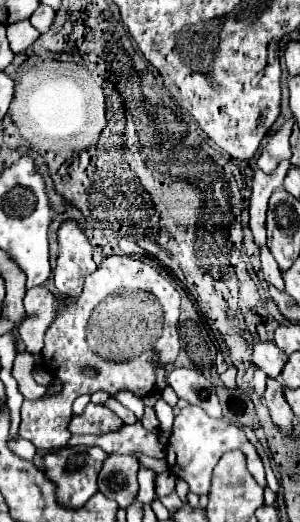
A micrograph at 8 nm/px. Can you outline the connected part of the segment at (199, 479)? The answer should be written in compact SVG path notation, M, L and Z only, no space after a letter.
M194 405L184 407L174 417L172 435L170 435L170 441L168 441L168 447L166 447L166 461L168 461L170 471L176 477L184 479L188 483L188 487L190 487L192 493L206 495L208 489L210 489L210 477L212 477L214 465L220 461L220 457L226 451L232 451L232 449L240 449L246 455L248 471L252 473L252 477L256 479L256 483L262 489L266 489L266 477L264 477L262 457L258 455L256 447L248 441L246 433L240 427L236 427L236 425L224 421L224 419L212 419L212 417L208 417L200 407L194 407Z

